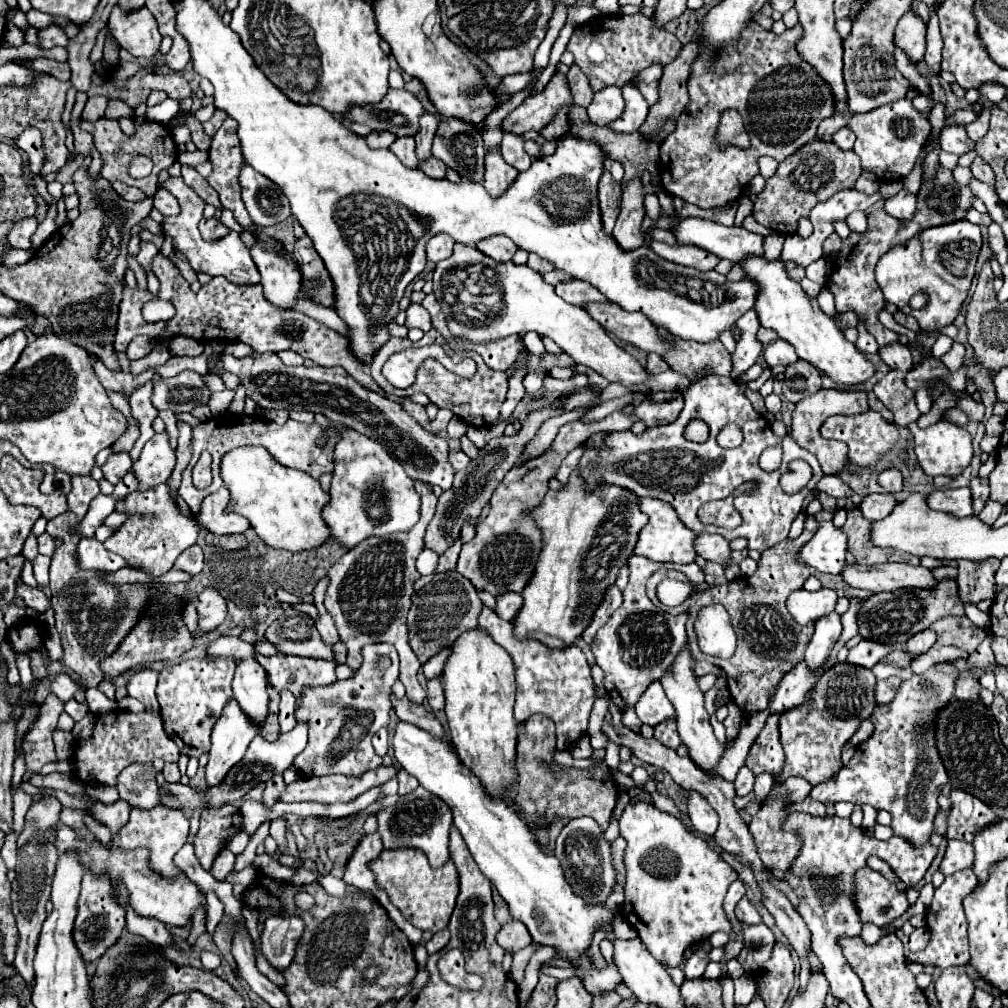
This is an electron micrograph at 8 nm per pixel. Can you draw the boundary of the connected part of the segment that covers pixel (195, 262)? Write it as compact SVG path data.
M170 176L162 184L162 188L172 192L180 202L180 214L172 216L172 218L168 218L168 216L164 218L162 234L166 238L172 238L172 246L184 258L188 258L194 272L206 272L210 276L226 276L230 282L236 282L236 284L258 284L260 282L260 272L256 270L256 264L250 258L248 248L244 246L244 242L240 240L240 236L236 232L230 232L224 238L210 240L210 242L202 240L202 236L198 232L198 220L202 218L202 212L204 212L204 200L190 186L184 184L182 176L178 176L178 178Z

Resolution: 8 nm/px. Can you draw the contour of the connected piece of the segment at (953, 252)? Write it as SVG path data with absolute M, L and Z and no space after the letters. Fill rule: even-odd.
M956 220L950 224L934 226L918 234L916 238L888 250L876 264L876 280L884 298L890 304L896 304L904 314L914 316L920 322L920 328L926 332L940 330L954 322L962 302L968 296L968 288L974 278L976 258L982 248L980 226L968 220ZM916 292L926 292L930 302L922 310L912 310L908 300Z

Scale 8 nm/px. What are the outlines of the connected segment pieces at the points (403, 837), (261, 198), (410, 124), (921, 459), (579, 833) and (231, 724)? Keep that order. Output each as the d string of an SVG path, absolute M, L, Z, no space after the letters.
M416 788L414 792L400 796L394 806L378 810L376 822L384 850L394 850L394 848L422 850L428 856L432 868L442 868L450 860L448 832L452 826L452 810L448 808L446 802L440 802L440 798L428 794L424 788Z
M246 162L240 168L240 186L242 186L242 200L246 204L246 210L250 218L260 226L272 226L290 216L288 198L282 194L282 190L252 170Z
M390 88L376 106L348 108L348 120L370 126L372 130L388 130L396 136L414 136L424 106L406 88Z
M938 420L936 424L928 428L918 428L916 424L910 426L912 436L914 436L914 452L918 458L918 464L928 476L938 476L938 474L948 474L948 476L958 476L972 460L972 436L966 428L960 428L948 420Z
M574 818L570 820L558 840L556 840L556 850L554 856L560 860L560 866L564 870L566 882L572 886L574 894L582 896L584 902L588 906L600 906L608 900L608 896L612 894L612 888L616 884L616 876L618 870L612 864L612 850L610 850L610 842L604 838L600 826L596 826L594 818Z
M230 698L224 714L216 722L216 728L212 728L210 760L206 764L208 786L222 782L228 770L244 758L244 752L256 734L256 722L248 722L240 706L236 706L236 698Z

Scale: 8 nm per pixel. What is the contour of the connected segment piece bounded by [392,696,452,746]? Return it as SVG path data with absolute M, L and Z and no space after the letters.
M392 696L392 704L394 704L394 710L396 710L396 716L402 722L410 722L414 726L420 726L422 730L426 730L434 738L446 740L448 746L452 746L450 740L448 740L448 736L446 736L446 732L444 732L444 728L442 728L442 724L440 724L440 720L434 718L434 714L428 712L422 704L412 704L412 702L408 702L408 698L398 700L394 696Z

